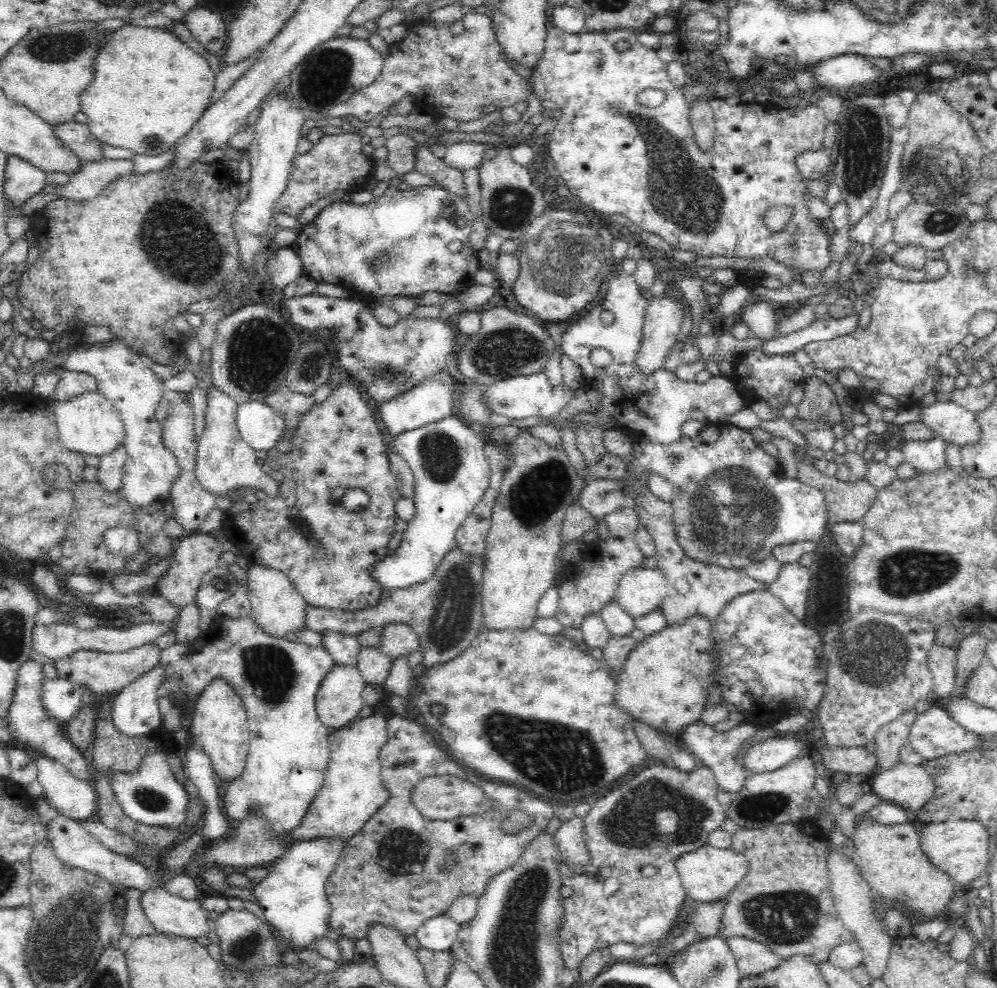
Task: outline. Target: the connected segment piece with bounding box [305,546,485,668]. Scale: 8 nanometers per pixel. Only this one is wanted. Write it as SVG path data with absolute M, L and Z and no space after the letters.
M454 546L444 556L434 575L426 581L414 584L409 588L398 588L391 592L384 601L380 601L377 606L364 608L357 612L344 611L340 609L321 608L307 603L305 609L306 628L320 633L324 630L335 630L350 636L357 636L360 632L373 628L379 630L389 623L404 623L410 625L419 636L419 648L423 654L422 664L425 668L430 668L434 664L444 664L464 652L465 648L478 636L484 624L484 611L482 611L481 594L483 591L483 570L485 558L475 558L465 554L460 548Z

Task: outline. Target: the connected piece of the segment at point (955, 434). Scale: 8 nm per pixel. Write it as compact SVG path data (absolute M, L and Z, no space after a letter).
M950 400L920 407L923 420L945 442L958 446L974 444L980 438L980 425L974 413Z

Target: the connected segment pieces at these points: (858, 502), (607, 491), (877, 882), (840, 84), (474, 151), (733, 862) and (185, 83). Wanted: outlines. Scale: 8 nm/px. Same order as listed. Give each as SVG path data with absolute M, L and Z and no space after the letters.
M797 461L797 465L797 478L824 493L828 526L842 521L861 521L864 512L876 498L877 488L866 479L842 483L835 476L818 471L813 464Z
M632 455L630 460L624 461L624 465L626 465L626 472L621 478L596 478L596 480L591 478L587 480L576 501L599 520L618 509L634 509L636 511L640 523L652 535L656 546L654 556L658 561L657 569L667 579L668 593L662 600L660 608L662 608L668 625L681 624L695 615L702 615L710 621L715 621L734 597L746 592L768 590L766 584L747 576L742 569L705 564L686 556L686 552L676 539L671 501L664 501L656 497L646 484L640 481L639 477L643 470L639 468L635 456Z
M867 813L854 819L854 834L850 839L856 850L851 860L858 865L870 888L880 894L880 898L913 908L915 917L919 919L944 917L946 904L953 898L952 892L957 885L947 872L942 872L924 854L920 832L912 820L904 824L884 824L873 820Z
M846 53L834 56L829 60L822 61L813 65L814 81L817 88L823 87L833 91L844 91L856 84L870 83L878 81L882 75L882 70L873 64L871 57Z
M458 142L448 147L442 159L448 166L464 172L478 167L487 150L493 150L494 146L489 143Z
M708 843L696 850L684 852L674 860L674 864L687 895L700 903L727 896L736 882L740 882L748 872L748 861L742 853L731 848L710 846Z
M138 22L135 24L125 24L119 28L110 31L110 34L106 34L104 40L100 40L98 44L110 44L104 46L104 50L96 52L96 59L93 61L93 68L95 76L92 82L88 84L88 87L82 92L80 98L81 112L87 116L87 126L89 127L90 133L100 143L106 143L113 147L124 147L136 154L149 154L150 156L156 156L169 150L172 146L177 144L177 141L184 137L192 129L192 126L197 120L202 117L202 114L206 111L209 105L212 104L211 95L214 92L214 80L216 73L212 70L211 66L201 55L194 52L184 43L178 35L172 30L162 29L160 27L149 27L145 26L144 23Z

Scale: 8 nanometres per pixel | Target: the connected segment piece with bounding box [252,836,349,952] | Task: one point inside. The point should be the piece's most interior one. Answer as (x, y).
(292, 897)

